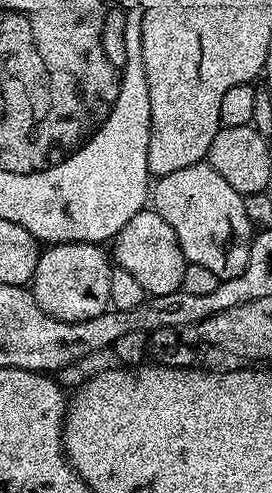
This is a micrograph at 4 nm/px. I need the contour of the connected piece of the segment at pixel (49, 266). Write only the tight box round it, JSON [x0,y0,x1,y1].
[30,243,113,323]

